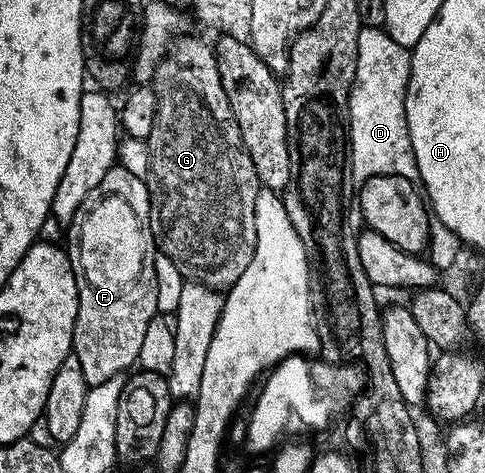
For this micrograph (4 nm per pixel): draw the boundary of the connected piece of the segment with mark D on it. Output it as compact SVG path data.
M363 26L360 36L358 37L358 55L356 56L356 76L354 83L350 89L350 153L348 155L348 174L351 179L356 180L355 183L361 184L366 179L376 176L377 174L391 174L392 176L400 176L407 178L410 182L418 182L418 169L416 168L416 160L412 152L412 140L408 136L408 120L404 112L404 100L406 99L406 89L408 88L408 76L410 75L410 50L407 47L396 44L396 40L392 40L392 36L386 34L385 29L380 26Z

